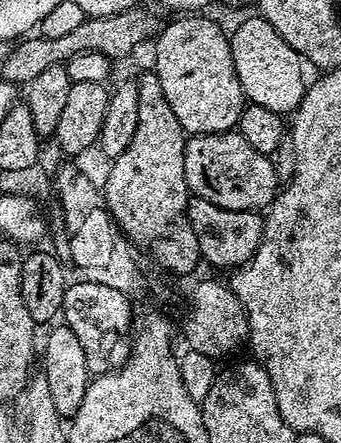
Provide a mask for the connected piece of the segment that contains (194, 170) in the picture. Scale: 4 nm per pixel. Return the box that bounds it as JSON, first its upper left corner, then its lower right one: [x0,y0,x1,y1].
[184,129,280,212]

